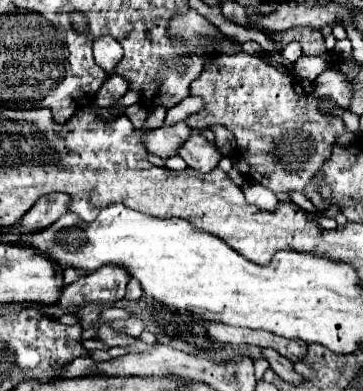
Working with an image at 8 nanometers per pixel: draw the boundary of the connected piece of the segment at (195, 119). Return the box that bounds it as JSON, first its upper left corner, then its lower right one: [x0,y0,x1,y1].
[185,52,345,194]

